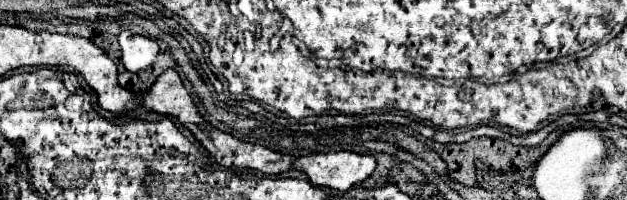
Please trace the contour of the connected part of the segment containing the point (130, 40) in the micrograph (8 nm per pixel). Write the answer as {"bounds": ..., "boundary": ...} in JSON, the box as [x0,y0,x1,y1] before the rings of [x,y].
{"bounds":[118,31,160,73],"boundary":[[[122,31],[118,35],[118,43],[120,43],[124,67],[130,73],[138,73],[138,71],[150,67],[160,51],[156,41],[142,37],[142,35],[126,35],[126,31]]]}

